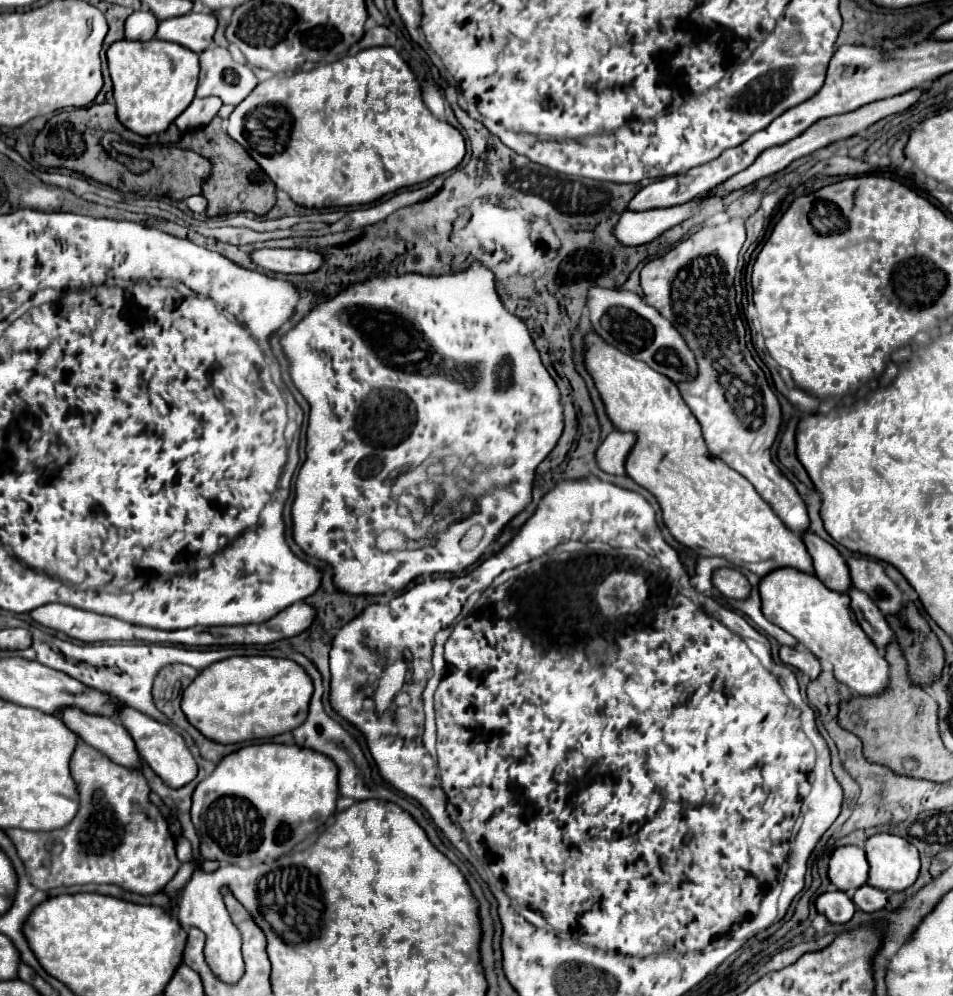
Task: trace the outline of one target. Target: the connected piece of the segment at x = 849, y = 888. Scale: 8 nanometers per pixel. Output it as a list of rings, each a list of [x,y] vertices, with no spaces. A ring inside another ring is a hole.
[[[860,846],[836,848],[830,858],[828,878],[838,890],[846,892],[852,898],[852,894],[862,884],[866,884],[868,878],[868,862],[864,850]]]

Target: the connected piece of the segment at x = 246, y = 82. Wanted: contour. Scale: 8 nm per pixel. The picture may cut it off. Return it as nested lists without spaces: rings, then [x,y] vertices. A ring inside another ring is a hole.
[[[210,46],[200,54],[200,82],[196,98],[218,96],[224,104],[240,104],[254,88],[258,78],[254,72],[236,62],[226,48]]]

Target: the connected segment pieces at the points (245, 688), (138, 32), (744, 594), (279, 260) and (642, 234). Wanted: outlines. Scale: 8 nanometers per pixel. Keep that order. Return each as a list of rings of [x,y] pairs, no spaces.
[[[232,656],[202,670],[184,692],[182,710],[186,718],[206,736],[220,744],[238,744],[258,738],[272,738],[300,726],[308,716],[308,704],[314,692],[312,678],[300,664],[272,656]]]
[[[138,10],[126,20],[126,38],[128,40],[152,40],[158,30],[158,20],[152,12]]]
[[[722,568],[716,570],[712,576],[714,586],[726,596],[734,600],[746,600],[750,596],[750,584],[746,576],[734,568]]]
[[[262,248],[252,254],[252,260],[267,271],[280,274],[308,274],[324,264],[324,258],[318,252],[306,248]]]
[[[692,200],[672,210],[646,210],[640,214],[624,212],[614,226],[614,236],[624,246],[642,246],[656,240],[666,230],[674,228],[682,220],[690,218],[706,200]]]

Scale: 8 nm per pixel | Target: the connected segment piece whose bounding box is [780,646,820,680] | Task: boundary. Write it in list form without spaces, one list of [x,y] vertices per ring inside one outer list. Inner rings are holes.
[[[782,646],[780,648],[780,660],[800,672],[804,672],[806,676],[810,676],[810,680],[816,680],[820,676],[820,664],[816,660],[814,654],[810,652],[800,652],[800,650],[794,650],[794,648],[786,648]]]

